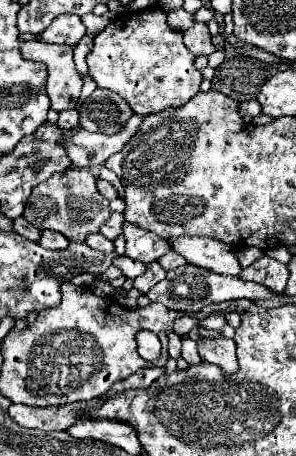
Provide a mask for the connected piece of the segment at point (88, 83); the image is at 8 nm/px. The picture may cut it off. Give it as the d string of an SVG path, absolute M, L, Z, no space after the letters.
M90 75L84 76L83 82L81 95L75 107L77 111L80 111L80 106L82 106L82 102L84 102L85 98L90 96L90 94L92 94L92 92L97 88L96 83L93 81Z

